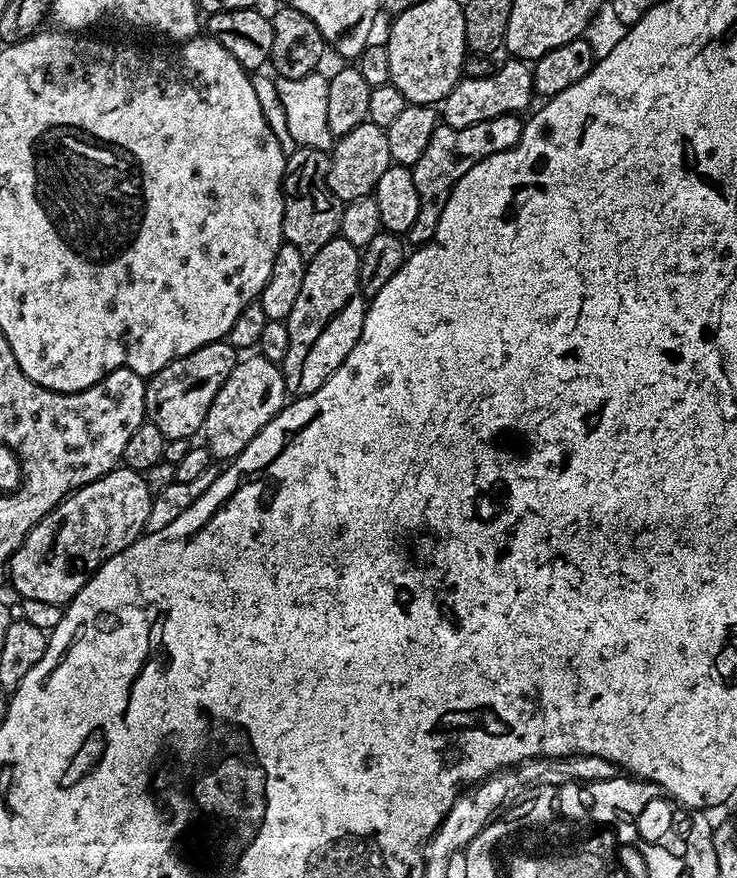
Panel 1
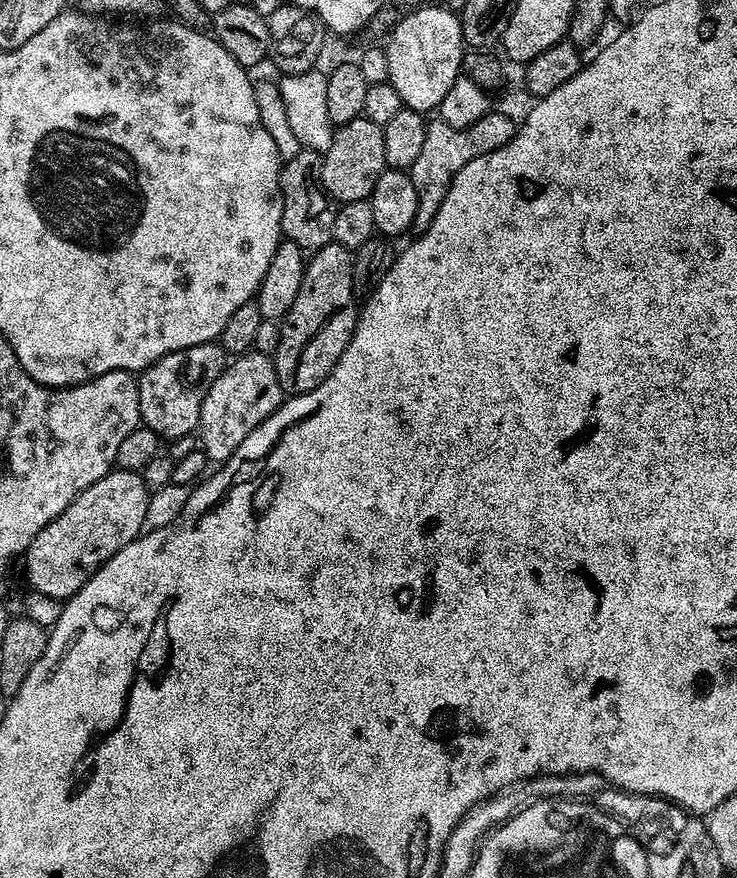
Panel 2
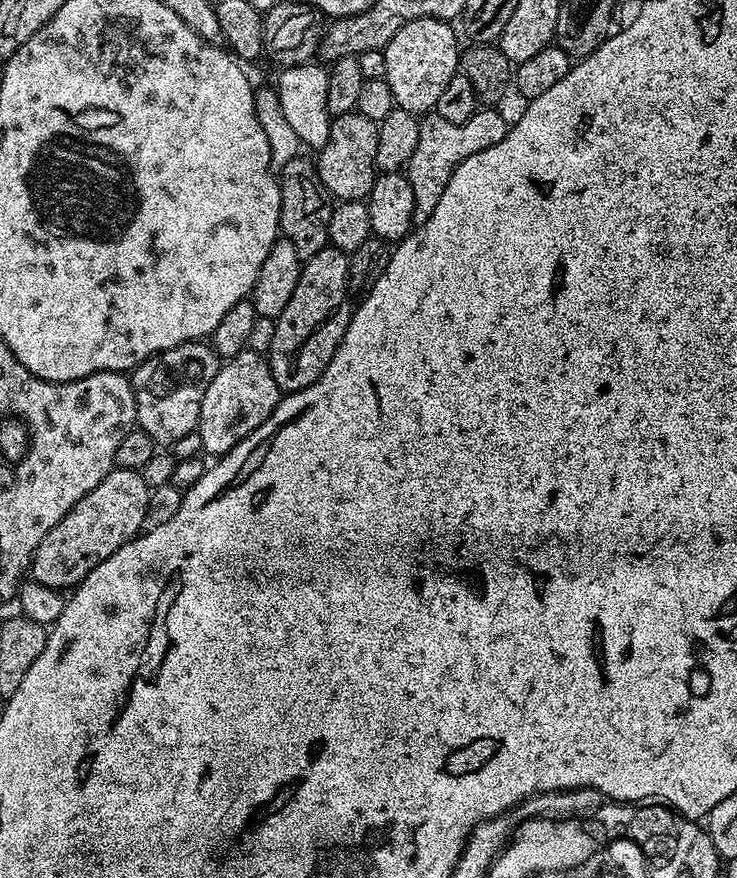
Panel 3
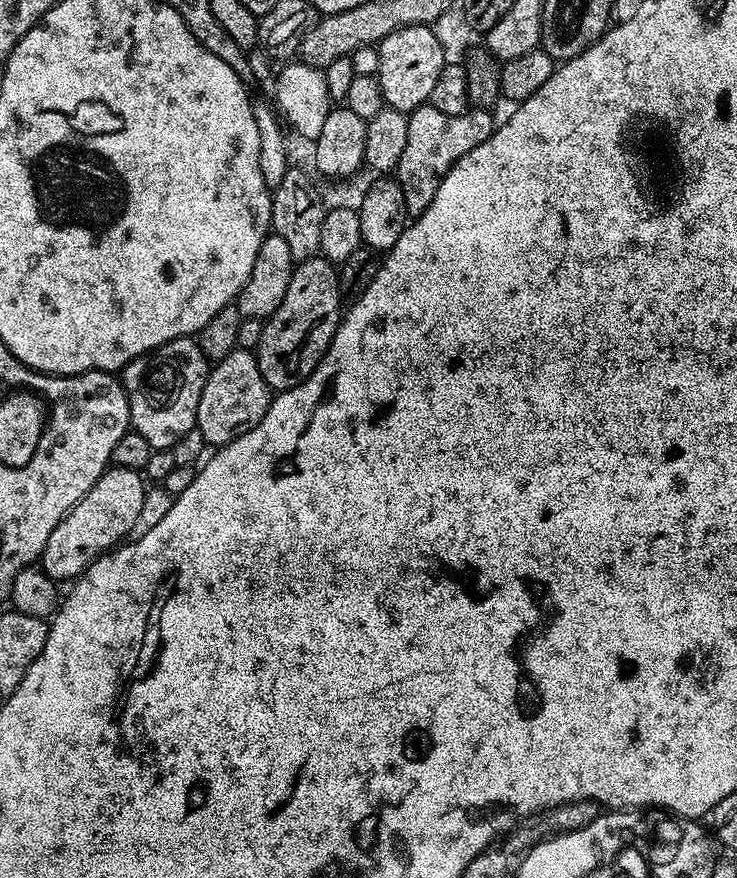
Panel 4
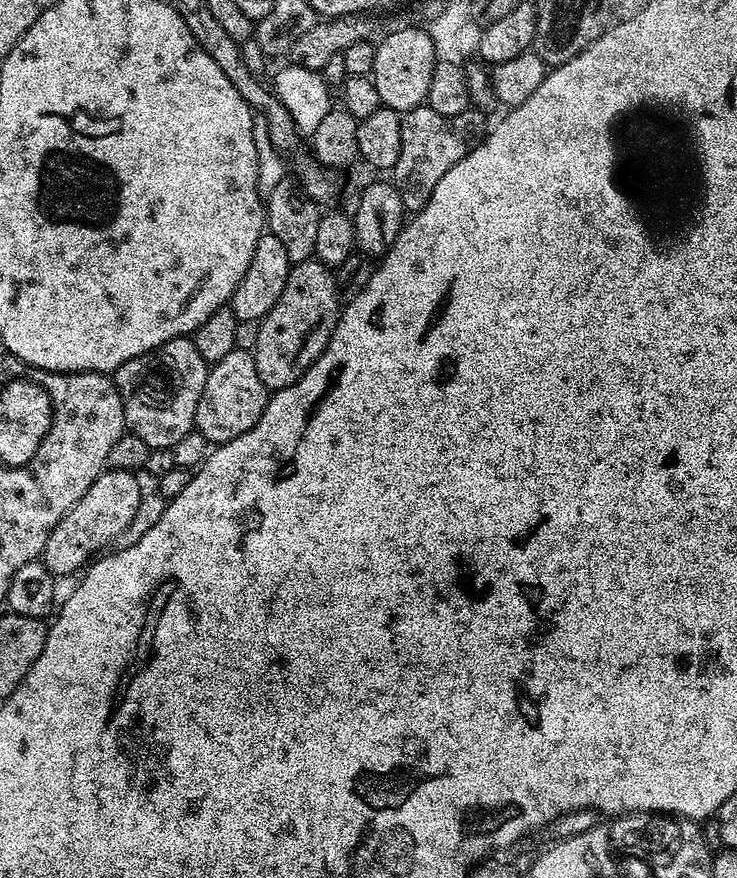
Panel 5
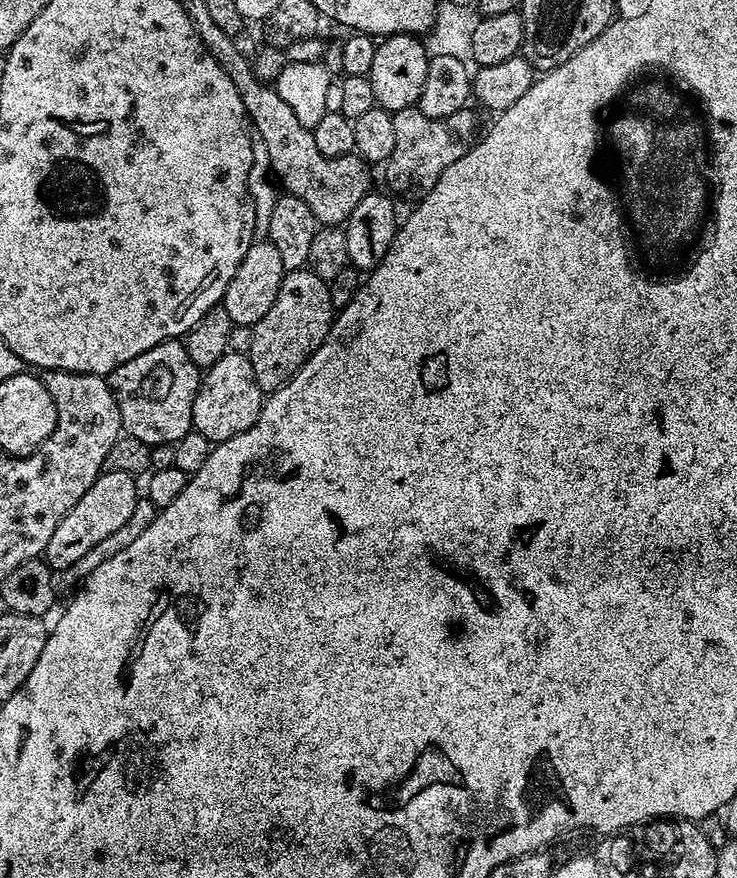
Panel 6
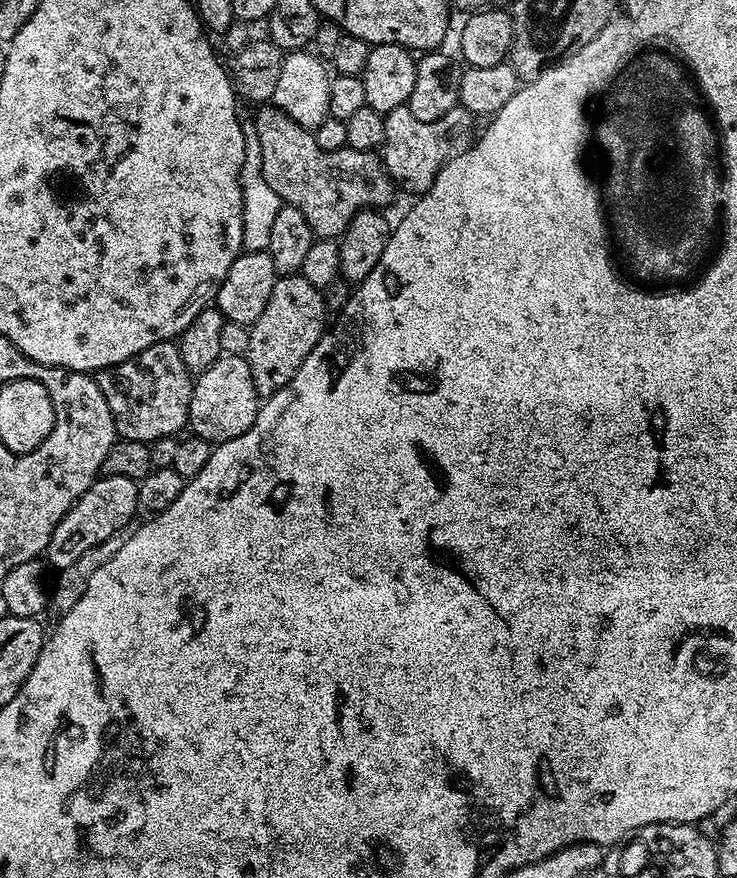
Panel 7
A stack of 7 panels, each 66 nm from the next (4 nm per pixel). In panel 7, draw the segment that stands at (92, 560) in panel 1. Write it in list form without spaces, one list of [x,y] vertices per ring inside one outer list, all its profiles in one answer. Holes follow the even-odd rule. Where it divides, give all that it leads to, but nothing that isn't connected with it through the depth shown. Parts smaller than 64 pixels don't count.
[[[100,476],[82,494],[74,507],[58,522],[54,534],[48,543],[46,560],[53,569],[59,570],[70,566],[70,562],[78,562],[90,546],[98,546],[98,542],[106,542],[106,538],[117,535],[138,512],[138,484],[130,478],[117,476]]]

